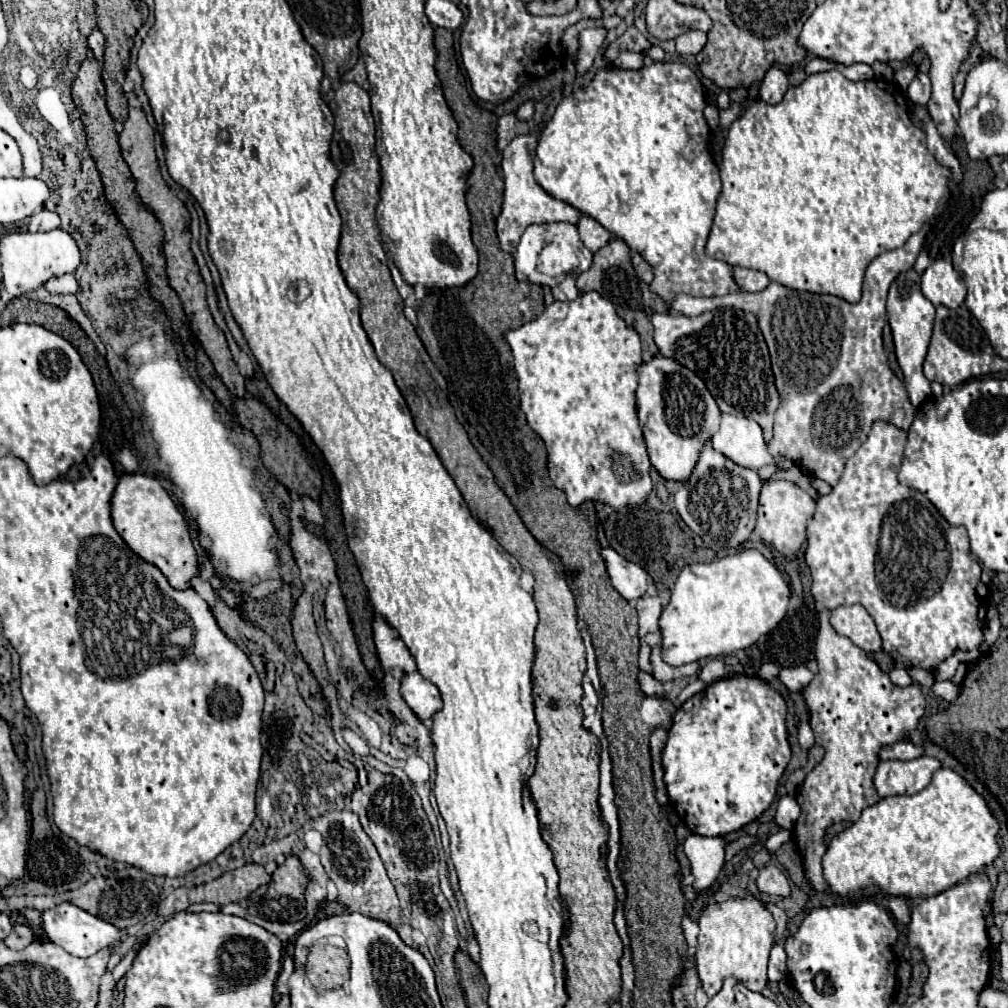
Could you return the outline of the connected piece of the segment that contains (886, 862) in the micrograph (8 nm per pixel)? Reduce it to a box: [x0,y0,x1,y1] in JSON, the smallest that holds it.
[821,769,999,899]

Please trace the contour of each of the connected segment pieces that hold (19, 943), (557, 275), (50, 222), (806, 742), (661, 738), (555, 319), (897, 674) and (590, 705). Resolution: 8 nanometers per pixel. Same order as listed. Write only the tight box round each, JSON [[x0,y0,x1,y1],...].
[[5,925,33,949],[515,223,593,287],[27,211,59,233],[797,721,815,749],[649,729,667,781],[505,291,653,507],[889,667,913,687],[581,675,599,715]]

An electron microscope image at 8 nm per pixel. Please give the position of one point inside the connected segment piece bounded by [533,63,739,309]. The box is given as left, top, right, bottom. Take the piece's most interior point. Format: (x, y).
(630, 150)

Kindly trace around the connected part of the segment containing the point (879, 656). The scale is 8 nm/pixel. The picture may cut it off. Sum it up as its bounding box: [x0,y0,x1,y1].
[873,651,895,673]

